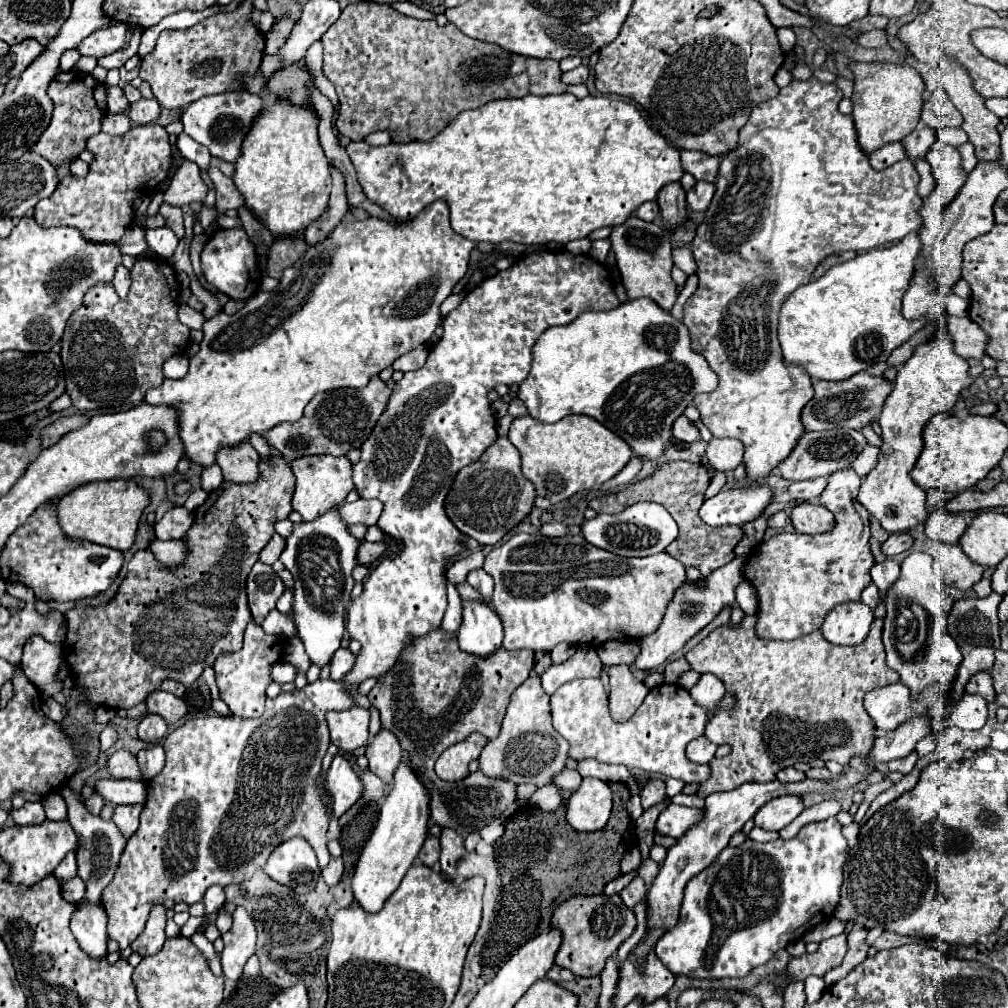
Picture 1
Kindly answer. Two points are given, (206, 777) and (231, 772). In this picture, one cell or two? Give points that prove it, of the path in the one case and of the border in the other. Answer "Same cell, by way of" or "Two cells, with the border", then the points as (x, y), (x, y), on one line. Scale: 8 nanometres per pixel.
Same cell, by way of (225, 779)

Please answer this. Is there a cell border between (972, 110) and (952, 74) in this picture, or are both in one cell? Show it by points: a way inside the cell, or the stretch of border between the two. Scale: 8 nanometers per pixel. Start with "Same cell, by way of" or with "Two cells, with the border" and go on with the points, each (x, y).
Same cell, by way of (958, 91)

